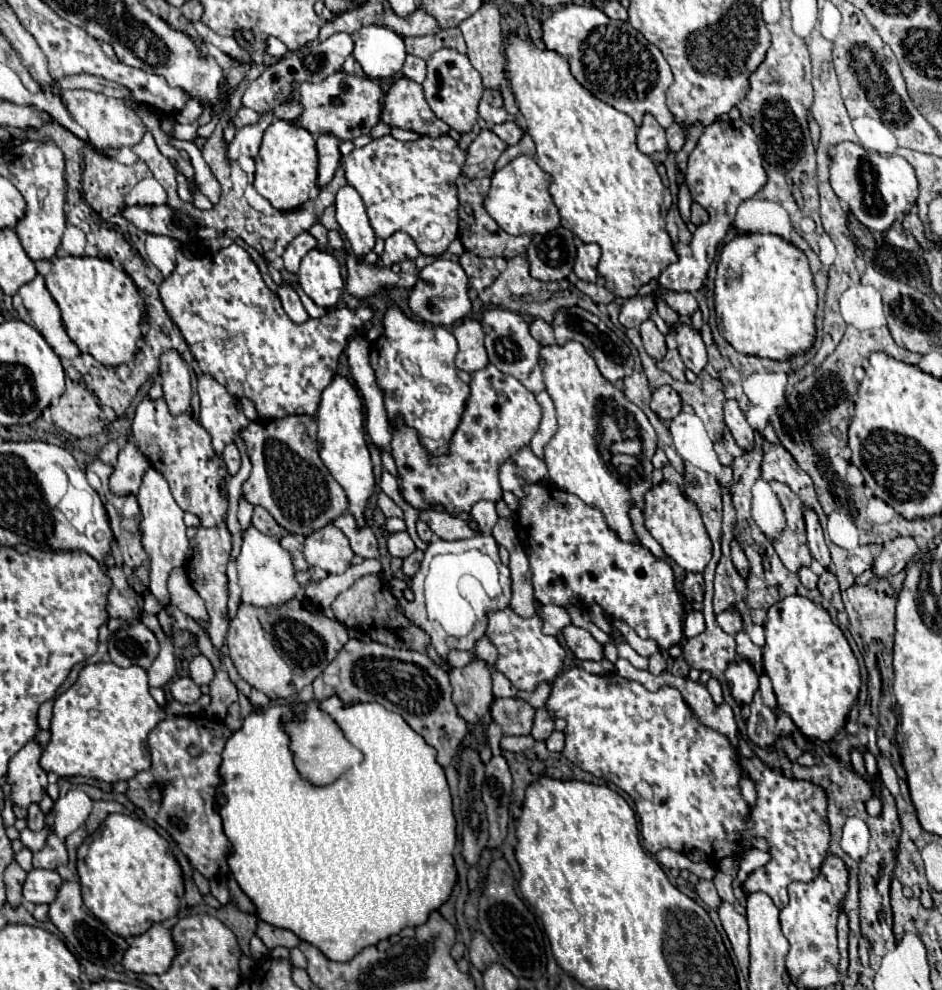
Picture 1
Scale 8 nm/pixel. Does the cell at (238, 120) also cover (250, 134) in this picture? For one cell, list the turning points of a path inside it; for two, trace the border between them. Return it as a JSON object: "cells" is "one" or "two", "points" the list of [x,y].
{"cells":"two","points":[[237,129],[245,127],[245,125],[252,125],[257,123],[257,121],[259,120],[260,113]]}

